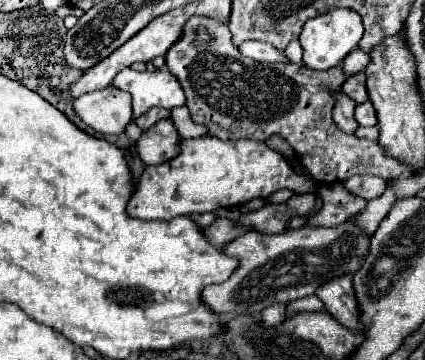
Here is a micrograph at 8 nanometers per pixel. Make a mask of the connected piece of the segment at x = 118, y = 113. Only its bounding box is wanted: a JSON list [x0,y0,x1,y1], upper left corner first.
[73,86,133,134]

